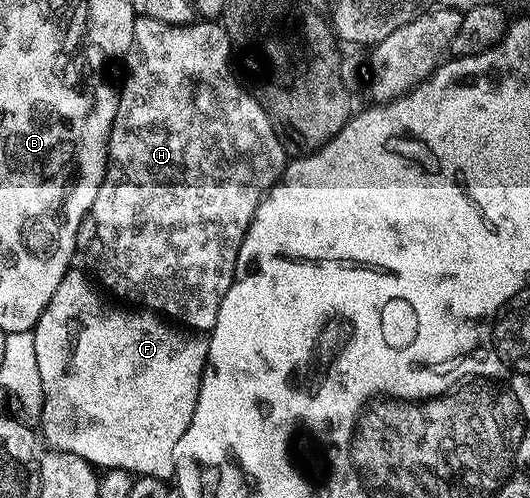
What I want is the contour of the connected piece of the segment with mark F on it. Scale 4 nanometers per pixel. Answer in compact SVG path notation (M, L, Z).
M78 267L68 269L33 330L46 405L41 413L42 440L47 440L52 449L81 455L92 463L111 461L107 463L132 475L170 482L175 475L177 443L185 435L197 407L199 383L207 369L208 338L176 327L142 307L106 305L104 294L93 281L92 285Z

